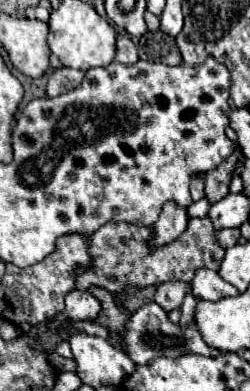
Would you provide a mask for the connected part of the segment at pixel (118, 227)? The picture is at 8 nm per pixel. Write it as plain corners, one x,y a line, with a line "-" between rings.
208,217
190,219
186,231
168,245
154,247
152,239
154,239
154,227
152,225
148,227
148,225
132,225
132,223
108,221
108,225
102,225
96,233
92,233
90,255
92,255
92,261
94,261
94,269
80,273
78,279
76,279
76,287
80,291
88,291
90,287
102,287
112,295
120,295
120,293
128,291
130,287
146,289
150,285
160,285
160,283
168,283
168,281
190,283
194,279
196,269
200,269
200,267
208,267
208,269
218,271
218,267
220,267
220,263
224,259
224,253
226,253
226,249
220,247
220,243
216,241
216,229
214,229
212,221
208,221

